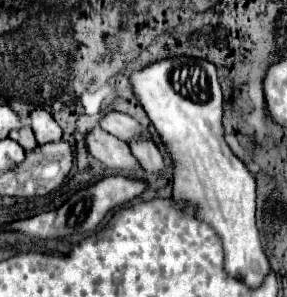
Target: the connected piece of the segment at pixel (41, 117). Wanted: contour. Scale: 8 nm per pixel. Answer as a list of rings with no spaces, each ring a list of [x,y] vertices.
[[[34,110],[30,114],[32,120],[32,130],[36,134],[38,144],[48,144],[48,142],[56,142],[62,138],[62,130],[60,126],[54,122],[54,118],[46,112],[46,110]]]

